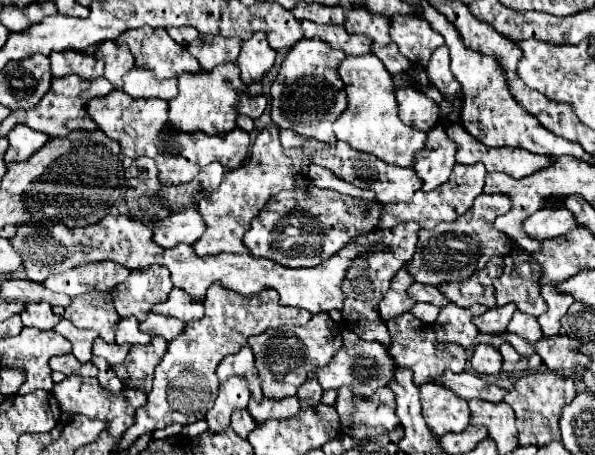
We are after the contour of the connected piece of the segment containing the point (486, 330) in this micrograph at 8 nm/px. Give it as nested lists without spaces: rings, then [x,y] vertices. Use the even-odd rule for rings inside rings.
[[[515,304],[493,308],[493,310],[487,310],[481,316],[475,316],[473,324],[479,328],[481,334],[501,334],[501,332],[505,332],[515,310],[517,310]]]

